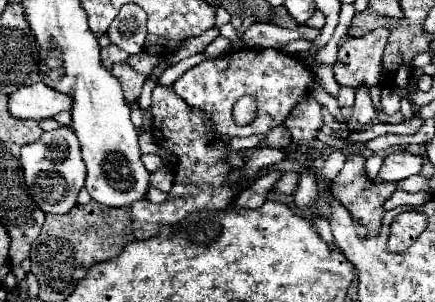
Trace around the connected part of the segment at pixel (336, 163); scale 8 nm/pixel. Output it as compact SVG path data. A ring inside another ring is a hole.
M336 149L331 152L324 165L320 168L320 176L325 181L333 181L340 170L343 168L346 156L342 150Z

